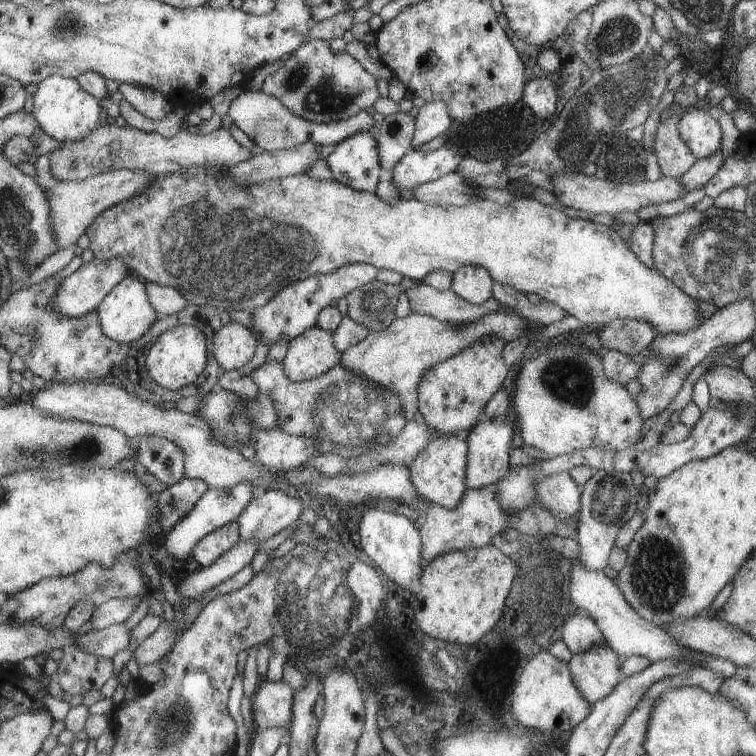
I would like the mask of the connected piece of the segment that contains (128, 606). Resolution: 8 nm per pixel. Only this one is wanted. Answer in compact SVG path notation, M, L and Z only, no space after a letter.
M136 598L110 599L96 607L92 618L92 628L102 630L107 626L124 623L125 620L136 611L141 600Z

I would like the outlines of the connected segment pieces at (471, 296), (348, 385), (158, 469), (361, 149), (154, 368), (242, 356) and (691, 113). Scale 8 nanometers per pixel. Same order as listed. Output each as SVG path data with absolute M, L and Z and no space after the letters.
M466 265L453 273L451 289L472 304L482 304L493 298L495 283L489 269Z
M264 362L250 378L259 392L268 392L279 413L281 428L294 435L313 437L321 444L322 453L338 453L342 457L362 456L364 451L386 446L407 423L400 412L402 398L386 388L377 389L374 382L346 370L340 363L312 380L294 382L285 374L282 362Z
M148 434L142 436L136 450L136 460L166 489L184 478L186 455L173 441Z
M369 130L343 140L325 159L334 181L374 194L380 170L384 169L378 162L378 142Z
M180 323L175 327L169 328L148 350L148 370L150 378L158 382L162 388L169 391L180 390L187 384L193 383L194 380L202 374L208 357L208 336L202 329L188 324Z
M236 321L222 324L212 342L211 351L223 371L241 369L252 360L260 343L248 327Z
M689 108L678 128L697 160L721 151L722 130L714 112Z

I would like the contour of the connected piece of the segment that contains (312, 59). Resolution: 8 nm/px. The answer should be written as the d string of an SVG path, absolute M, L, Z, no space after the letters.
M310 40L297 48L274 74L270 74L264 80L261 90L270 96L276 96L290 112L297 113L306 120L328 123L357 115L358 112L370 108L378 100L379 86L376 84L376 77L368 74L360 62L354 60L346 51L336 54L330 48L329 40Z

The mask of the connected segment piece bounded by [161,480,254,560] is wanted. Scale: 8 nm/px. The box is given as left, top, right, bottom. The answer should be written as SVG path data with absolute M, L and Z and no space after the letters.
M242 480L232 488L219 489L209 488L202 495L202 498L194 504L194 508L179 520L171 529L171 531L163 536L161 543L166 546L166 550L170 552L173 558L178 560L186 560L190 554L193 554L194 547L209 535L210 532L224 526L225 524L236 521L246 507L252 502L254 494L254 485L246 480Z

